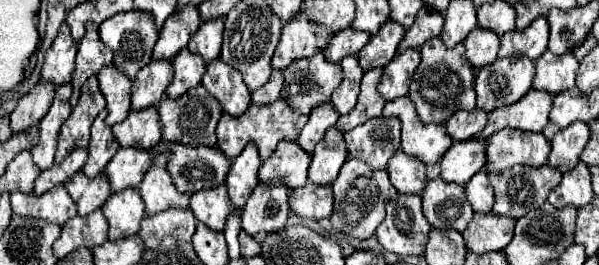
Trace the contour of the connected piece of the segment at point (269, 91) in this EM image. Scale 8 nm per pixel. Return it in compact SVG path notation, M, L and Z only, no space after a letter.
M273 69L267 85L253 91L251 99L253 99L255 105L269 105L269 103L273 103L281 97L281 89L283 89L283 73L279 69Z

